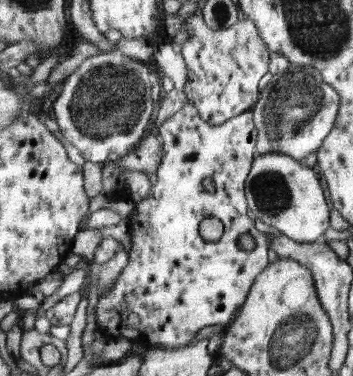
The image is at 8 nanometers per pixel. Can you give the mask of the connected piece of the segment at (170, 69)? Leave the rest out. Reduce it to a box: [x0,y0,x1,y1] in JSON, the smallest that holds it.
[153,40,189,90]

